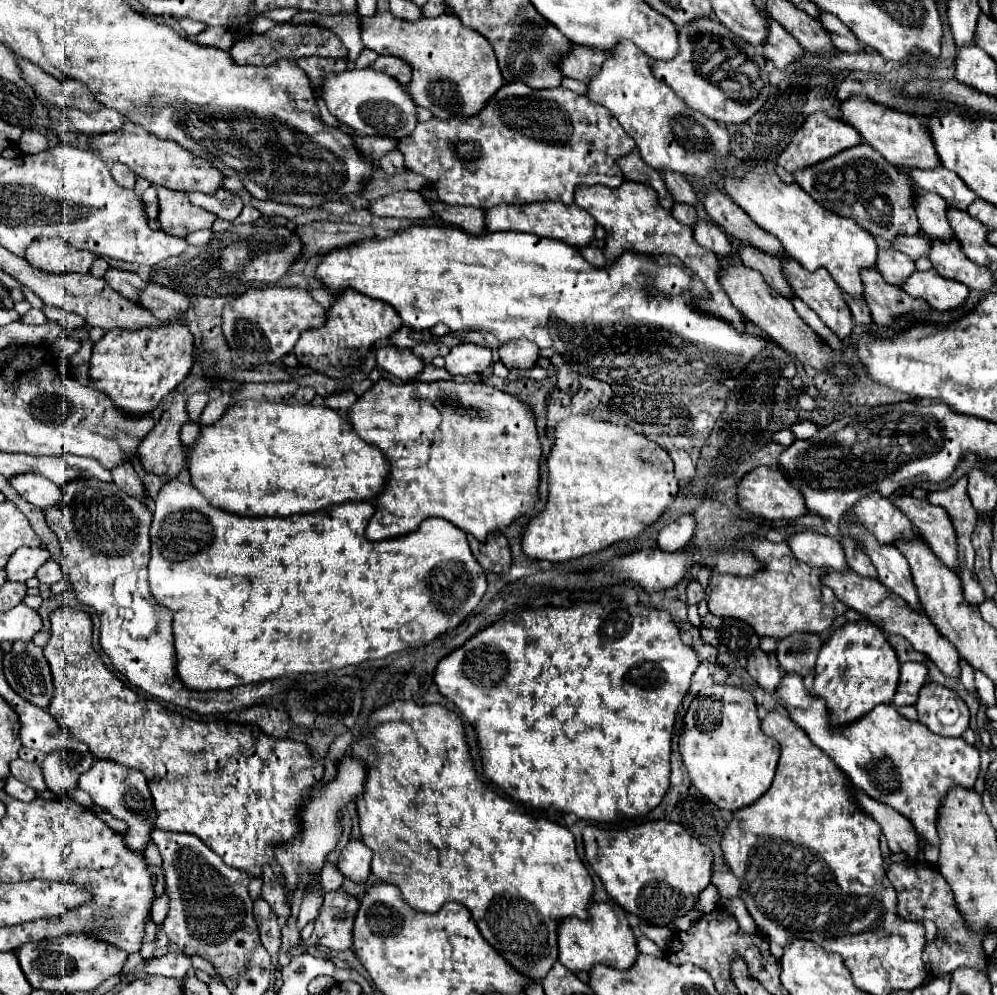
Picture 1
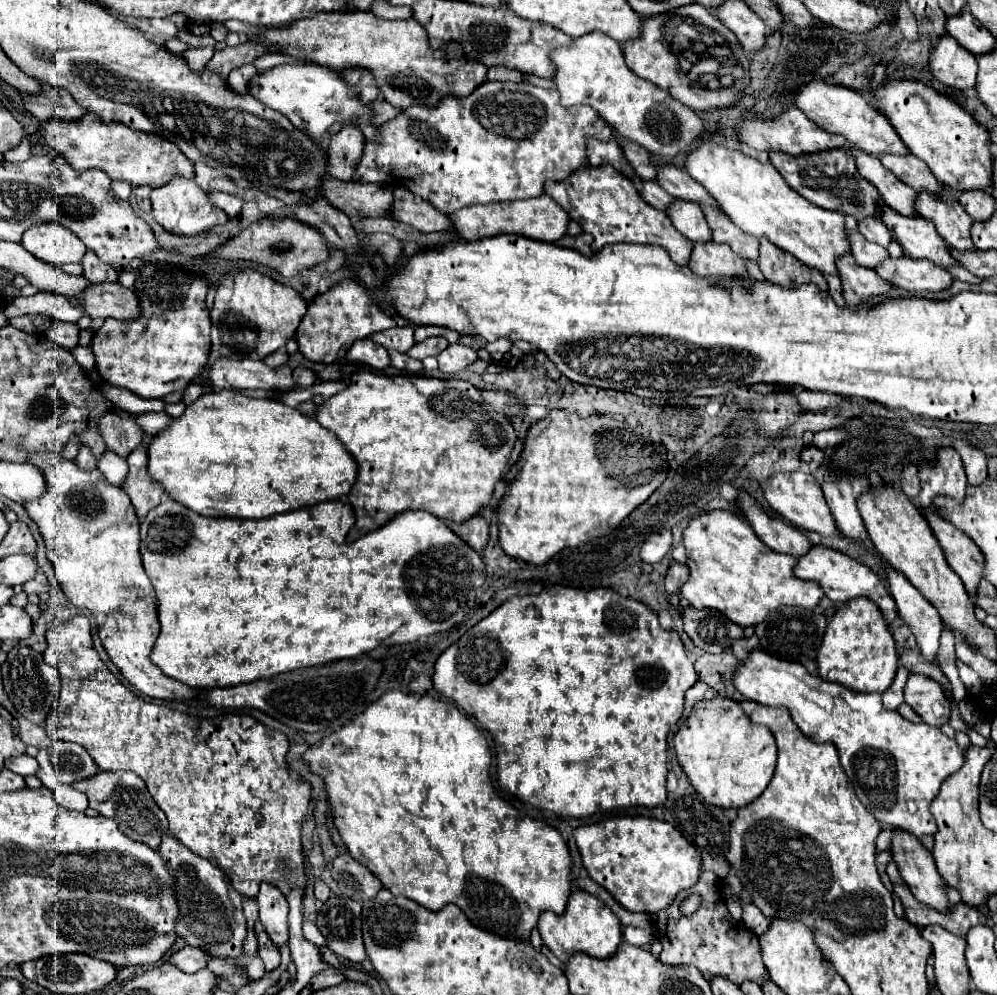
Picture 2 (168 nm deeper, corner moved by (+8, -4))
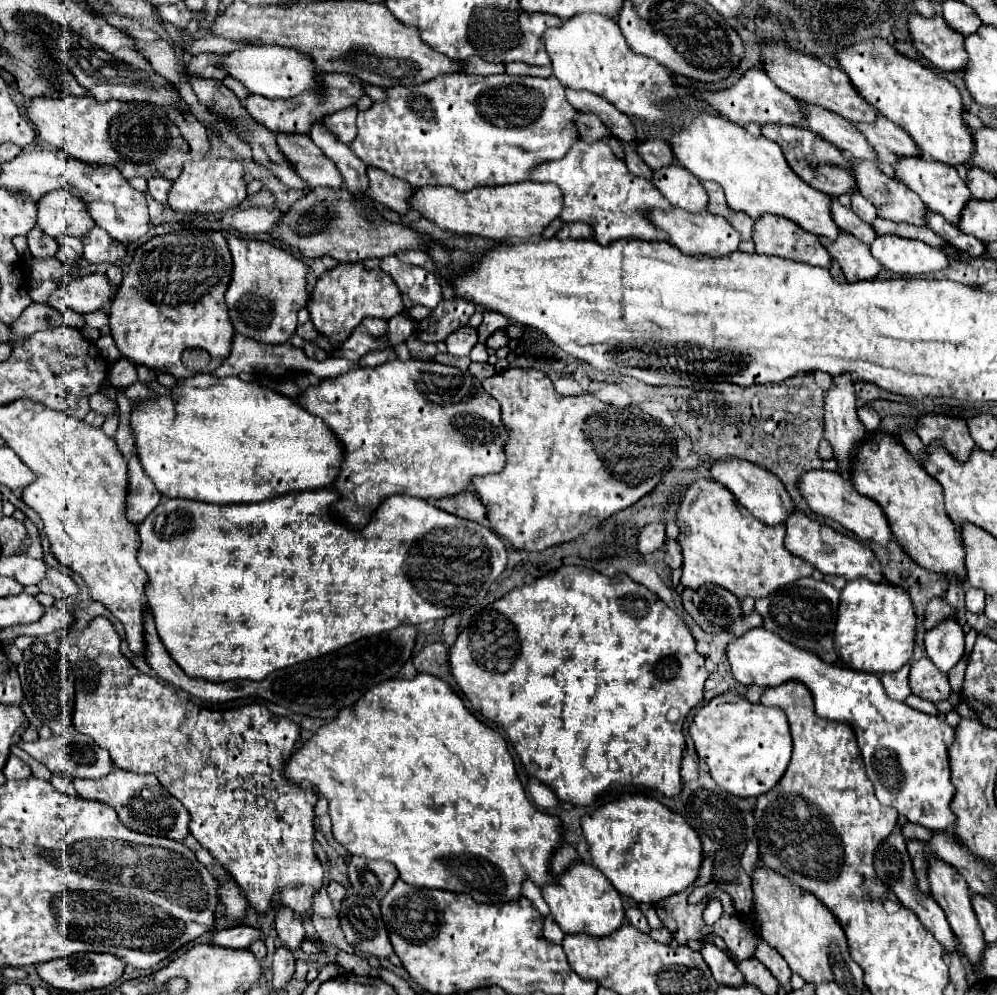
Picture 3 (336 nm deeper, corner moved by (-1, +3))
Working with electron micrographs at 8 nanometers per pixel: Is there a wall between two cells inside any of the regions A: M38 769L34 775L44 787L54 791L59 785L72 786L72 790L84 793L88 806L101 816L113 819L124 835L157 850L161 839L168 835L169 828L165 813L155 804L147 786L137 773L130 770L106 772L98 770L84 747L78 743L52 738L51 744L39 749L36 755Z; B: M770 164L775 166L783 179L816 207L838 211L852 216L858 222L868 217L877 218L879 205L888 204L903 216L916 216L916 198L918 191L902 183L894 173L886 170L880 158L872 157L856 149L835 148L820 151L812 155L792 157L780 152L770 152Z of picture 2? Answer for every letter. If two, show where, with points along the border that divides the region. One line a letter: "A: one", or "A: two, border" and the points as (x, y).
A: two, border (97, 769), (95, 774), (86, 778), (80, 778), (71, 785)
B: two, border (852, 149), (851, 152), (856, 168), (876, 188), (883, 202)

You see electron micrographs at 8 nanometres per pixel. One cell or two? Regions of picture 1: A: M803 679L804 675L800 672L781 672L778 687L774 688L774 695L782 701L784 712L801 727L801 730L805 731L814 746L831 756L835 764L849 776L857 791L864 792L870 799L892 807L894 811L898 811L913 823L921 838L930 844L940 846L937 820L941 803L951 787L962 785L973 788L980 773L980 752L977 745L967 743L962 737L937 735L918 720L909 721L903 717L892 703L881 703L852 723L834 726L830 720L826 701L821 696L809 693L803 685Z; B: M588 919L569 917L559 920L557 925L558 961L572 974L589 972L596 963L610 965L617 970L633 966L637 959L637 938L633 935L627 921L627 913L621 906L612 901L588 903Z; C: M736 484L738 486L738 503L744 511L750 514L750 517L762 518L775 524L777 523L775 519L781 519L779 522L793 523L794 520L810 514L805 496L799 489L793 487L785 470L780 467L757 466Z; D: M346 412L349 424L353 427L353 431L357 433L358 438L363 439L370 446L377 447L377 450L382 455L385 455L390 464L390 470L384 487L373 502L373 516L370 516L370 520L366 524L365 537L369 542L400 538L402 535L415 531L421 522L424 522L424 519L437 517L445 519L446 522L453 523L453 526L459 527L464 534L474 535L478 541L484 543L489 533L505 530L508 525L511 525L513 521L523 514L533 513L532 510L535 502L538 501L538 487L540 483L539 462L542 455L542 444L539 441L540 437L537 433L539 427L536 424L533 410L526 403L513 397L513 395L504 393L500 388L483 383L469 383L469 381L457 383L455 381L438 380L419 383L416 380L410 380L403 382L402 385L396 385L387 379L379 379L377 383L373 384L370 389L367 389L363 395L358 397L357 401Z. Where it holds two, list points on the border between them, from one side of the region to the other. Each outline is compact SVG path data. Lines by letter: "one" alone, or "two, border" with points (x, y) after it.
A: one
B: one
C: one
D: one

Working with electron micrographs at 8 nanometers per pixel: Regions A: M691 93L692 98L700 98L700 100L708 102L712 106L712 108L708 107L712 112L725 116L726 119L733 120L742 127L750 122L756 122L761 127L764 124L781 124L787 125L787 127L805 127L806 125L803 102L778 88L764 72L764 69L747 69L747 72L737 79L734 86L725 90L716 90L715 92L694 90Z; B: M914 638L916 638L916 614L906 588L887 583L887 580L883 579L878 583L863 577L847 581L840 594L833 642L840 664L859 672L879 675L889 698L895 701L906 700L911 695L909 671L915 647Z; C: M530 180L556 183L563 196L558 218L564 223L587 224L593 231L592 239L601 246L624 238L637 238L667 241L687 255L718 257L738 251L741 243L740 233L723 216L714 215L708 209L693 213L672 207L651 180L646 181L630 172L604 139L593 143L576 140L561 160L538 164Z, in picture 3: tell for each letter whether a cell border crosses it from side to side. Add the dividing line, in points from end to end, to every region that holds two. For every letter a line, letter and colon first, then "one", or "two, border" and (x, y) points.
A: one
B: two, border (910, 663), (907, 662), (895, 671), (879, 675)
C: two, border (673, 207), (669, 210), (653, 210), (648, 215), (648, 218), (665, 233), (667, 240)

